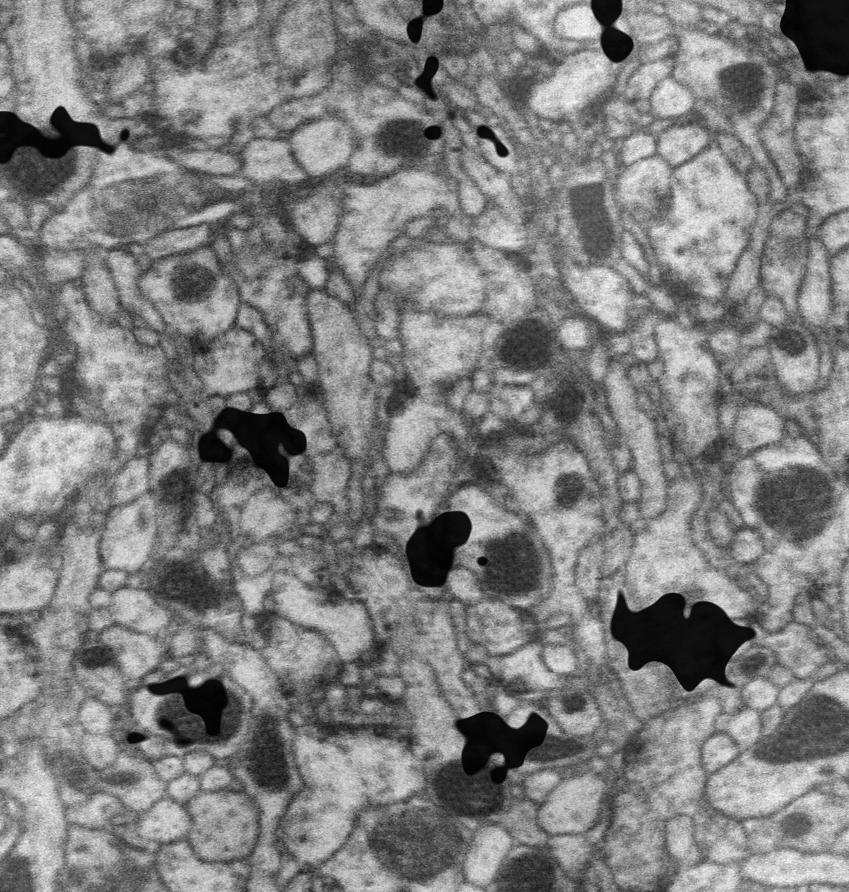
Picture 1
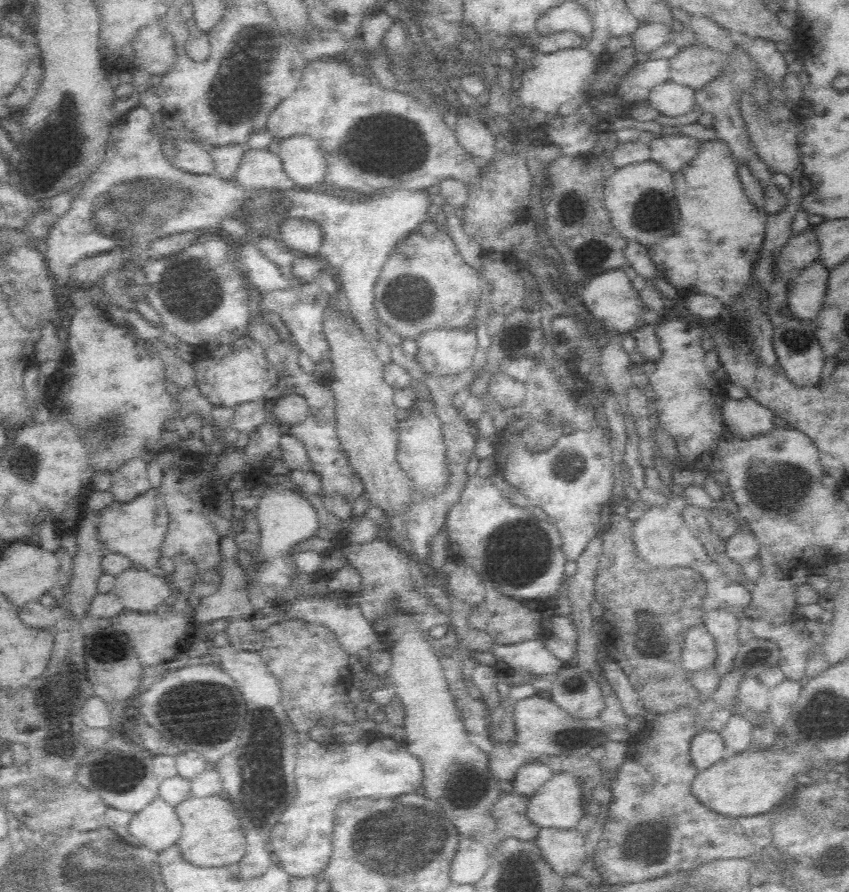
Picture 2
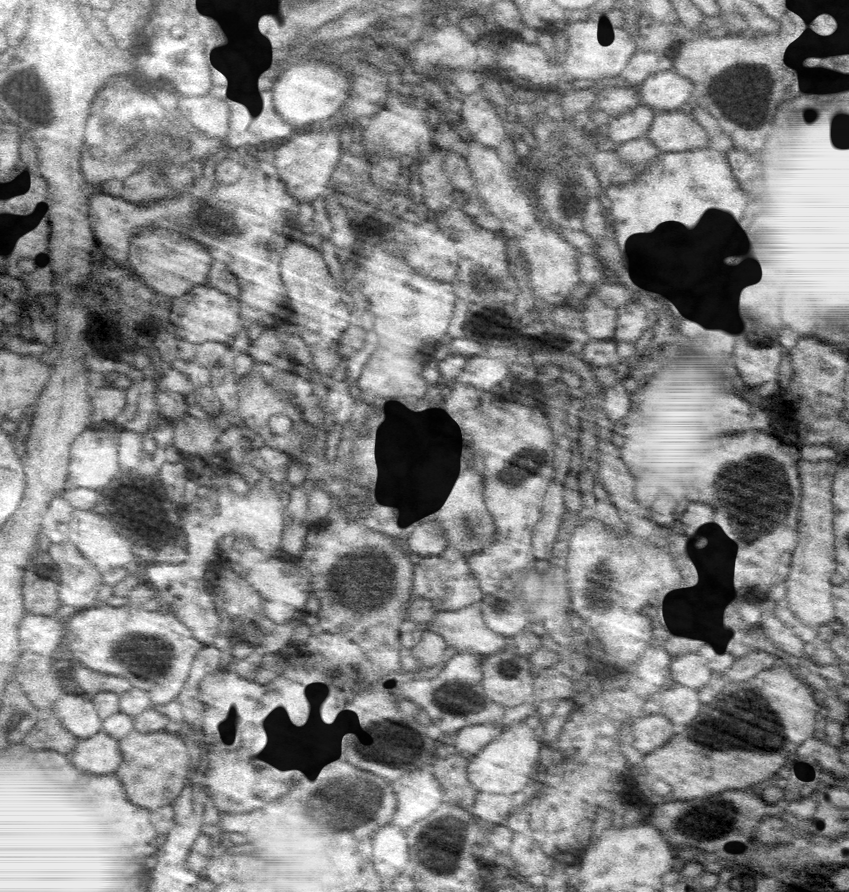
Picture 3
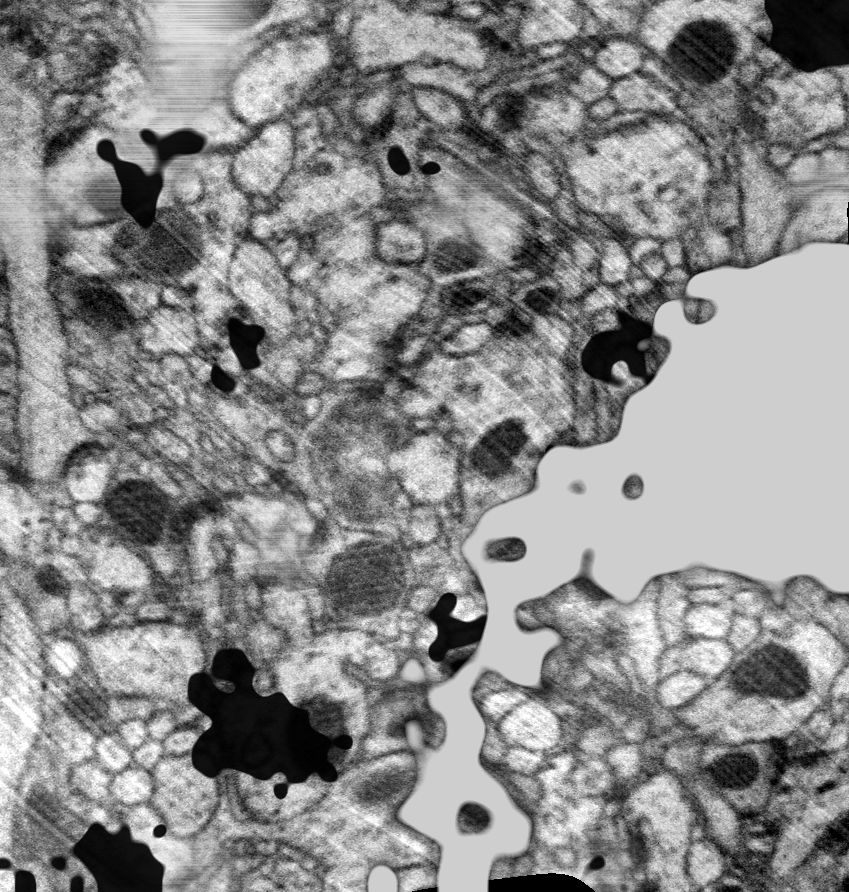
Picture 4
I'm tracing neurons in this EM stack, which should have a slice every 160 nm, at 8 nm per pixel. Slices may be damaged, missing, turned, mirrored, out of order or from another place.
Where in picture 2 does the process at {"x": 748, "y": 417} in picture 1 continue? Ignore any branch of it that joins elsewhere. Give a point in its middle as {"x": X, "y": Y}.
{"x": 747, "y": 418}

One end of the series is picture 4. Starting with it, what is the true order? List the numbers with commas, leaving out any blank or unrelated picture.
4, 3, 1, 2

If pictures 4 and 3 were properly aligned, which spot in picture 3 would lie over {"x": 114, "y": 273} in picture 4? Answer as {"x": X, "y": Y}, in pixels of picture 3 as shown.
{"x": 156, "y": 248}

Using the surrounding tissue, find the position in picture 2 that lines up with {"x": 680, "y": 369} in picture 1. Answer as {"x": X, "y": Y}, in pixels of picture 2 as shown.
{"x": 678, "y": 369}

